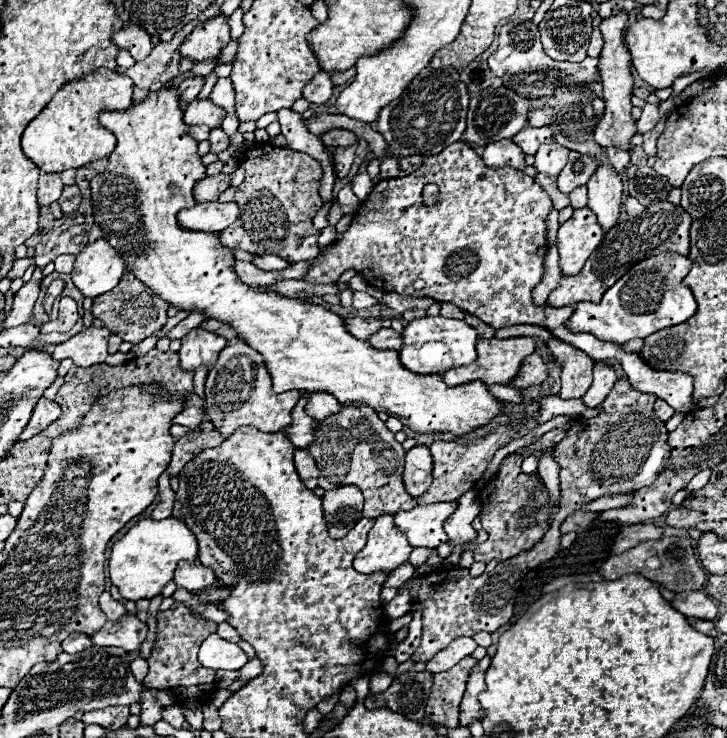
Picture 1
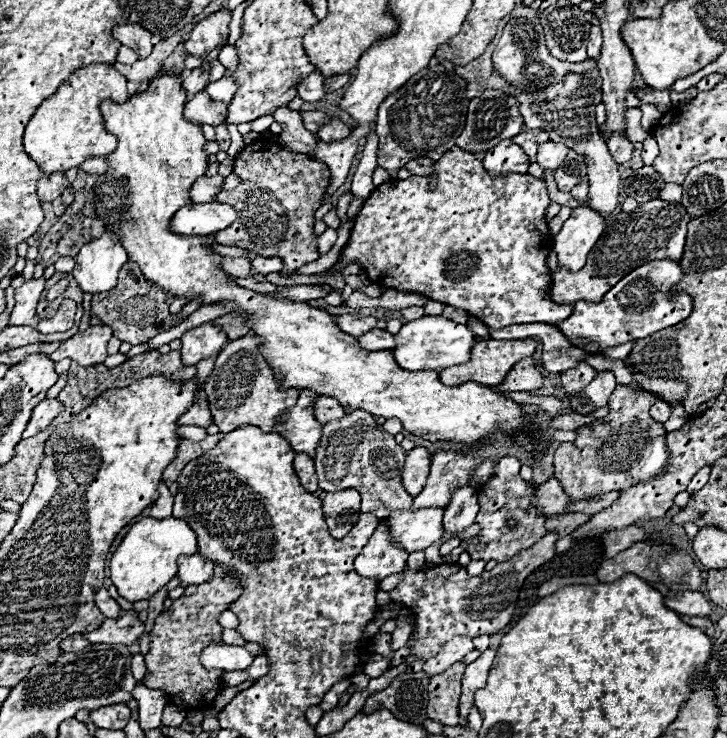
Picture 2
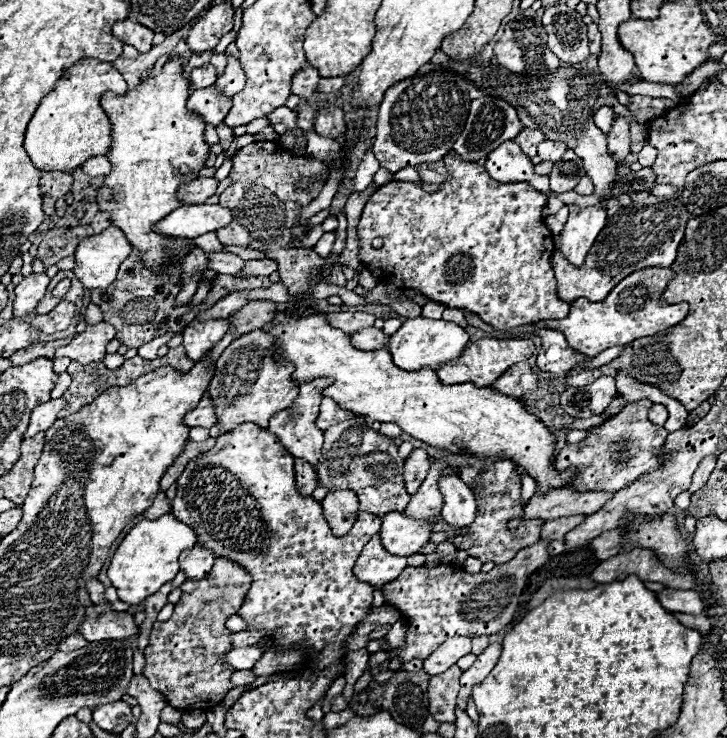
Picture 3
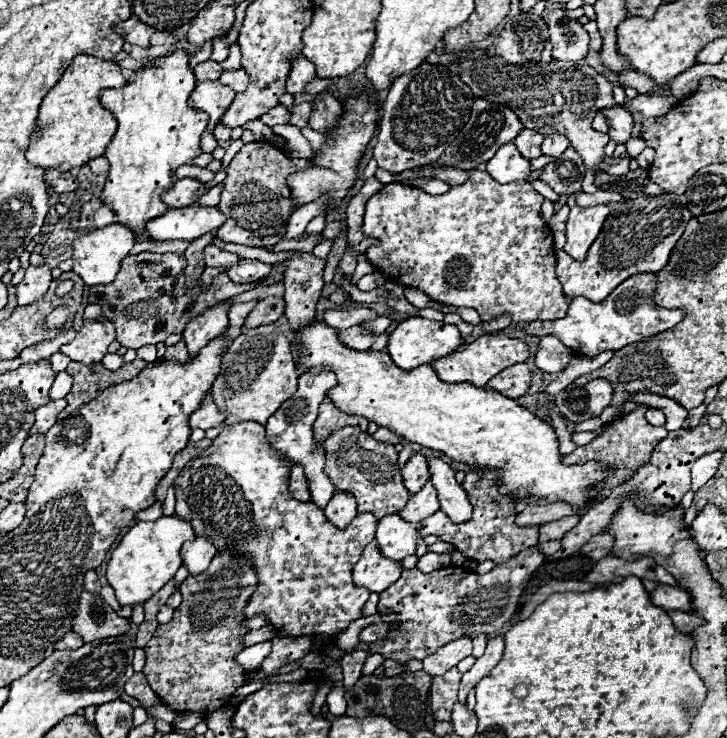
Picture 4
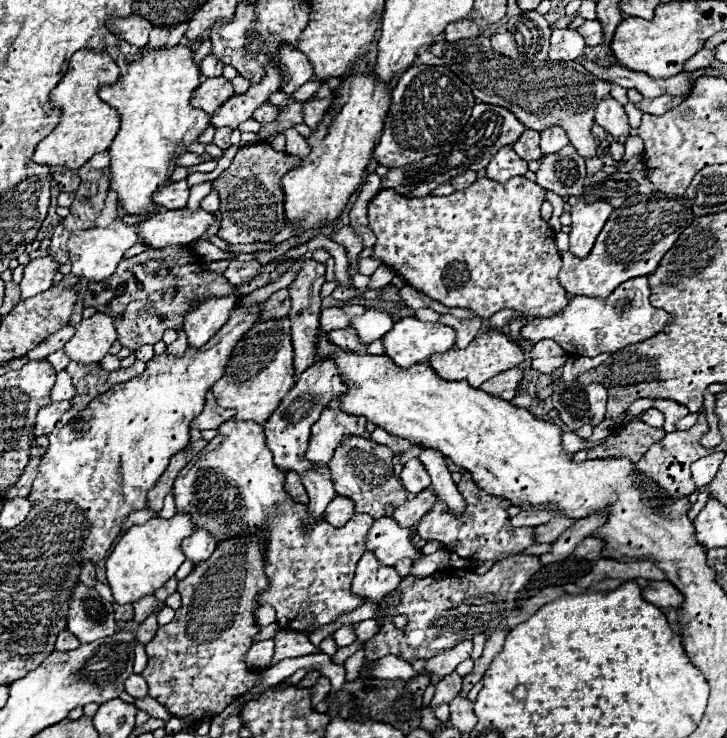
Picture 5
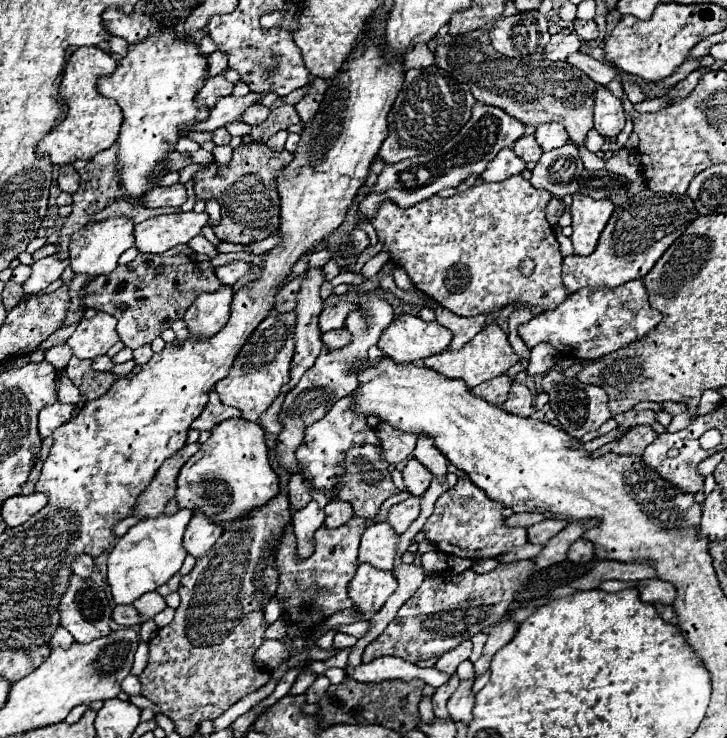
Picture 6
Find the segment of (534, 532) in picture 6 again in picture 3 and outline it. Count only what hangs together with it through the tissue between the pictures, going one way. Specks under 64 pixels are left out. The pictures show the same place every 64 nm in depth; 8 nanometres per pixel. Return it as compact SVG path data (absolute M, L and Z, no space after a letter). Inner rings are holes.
M576 514L576 516L564 516L558 520L548 520L542 526L542 538L548 540L562 540L572 528L576 528L578 524L584 522L584 514Z

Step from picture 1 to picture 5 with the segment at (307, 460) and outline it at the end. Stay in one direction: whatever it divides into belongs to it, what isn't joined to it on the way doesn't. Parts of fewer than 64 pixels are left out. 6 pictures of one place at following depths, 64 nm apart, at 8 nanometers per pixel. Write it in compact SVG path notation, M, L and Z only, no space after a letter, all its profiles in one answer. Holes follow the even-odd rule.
M290 470L286 474L286 492L292 496L292 500L296 500L300 504L308 504L308 494L306 494L306 490L302 486L300 476L294 470Z

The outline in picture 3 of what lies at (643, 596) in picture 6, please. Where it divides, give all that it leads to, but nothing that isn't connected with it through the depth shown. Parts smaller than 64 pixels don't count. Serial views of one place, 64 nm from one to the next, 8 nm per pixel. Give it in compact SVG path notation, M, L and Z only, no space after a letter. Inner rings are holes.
M664 588L658 592L660 604L670 612L684 612L684 614L706 614L706 602L702 600L700 592L696 590L674 590Z

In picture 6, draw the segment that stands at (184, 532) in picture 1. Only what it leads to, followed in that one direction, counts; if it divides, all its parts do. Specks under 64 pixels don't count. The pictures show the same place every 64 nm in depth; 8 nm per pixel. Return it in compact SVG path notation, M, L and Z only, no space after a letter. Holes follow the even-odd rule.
M178 510L172 516L160 514L158 518L148 518L132 526L110 550L108 554L108 584L116 604L132 604L142 594L154 592L166 584L182 566L186 550L182 546L182 536L192 518L192 510Z

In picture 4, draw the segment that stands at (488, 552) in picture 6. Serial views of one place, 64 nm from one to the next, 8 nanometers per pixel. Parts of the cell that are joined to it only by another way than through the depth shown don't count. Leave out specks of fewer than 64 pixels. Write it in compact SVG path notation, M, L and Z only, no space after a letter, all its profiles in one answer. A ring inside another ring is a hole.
M484 470L480 474L478 482L476 482L476 472L468 472L462 486L464 486L464 490L468 490L468 496L472 498L472 506L474 506L472 518L468 522L464 522L464 526L456 526L456 524L448 522L448 518L442 510L438 510L436 514L424 518L418 524L420 534L422 536L436 534L436 536L440 536L440 540L450 542L466 558L472 558L476 562L492 560L494 564L504 564L508 558L516 556L520 550L536 546L538 544L538 526L516 526L514 524L514 518L516 518L514 506L518 500L512 496L500 494L498 484L500 484L498 470Z

